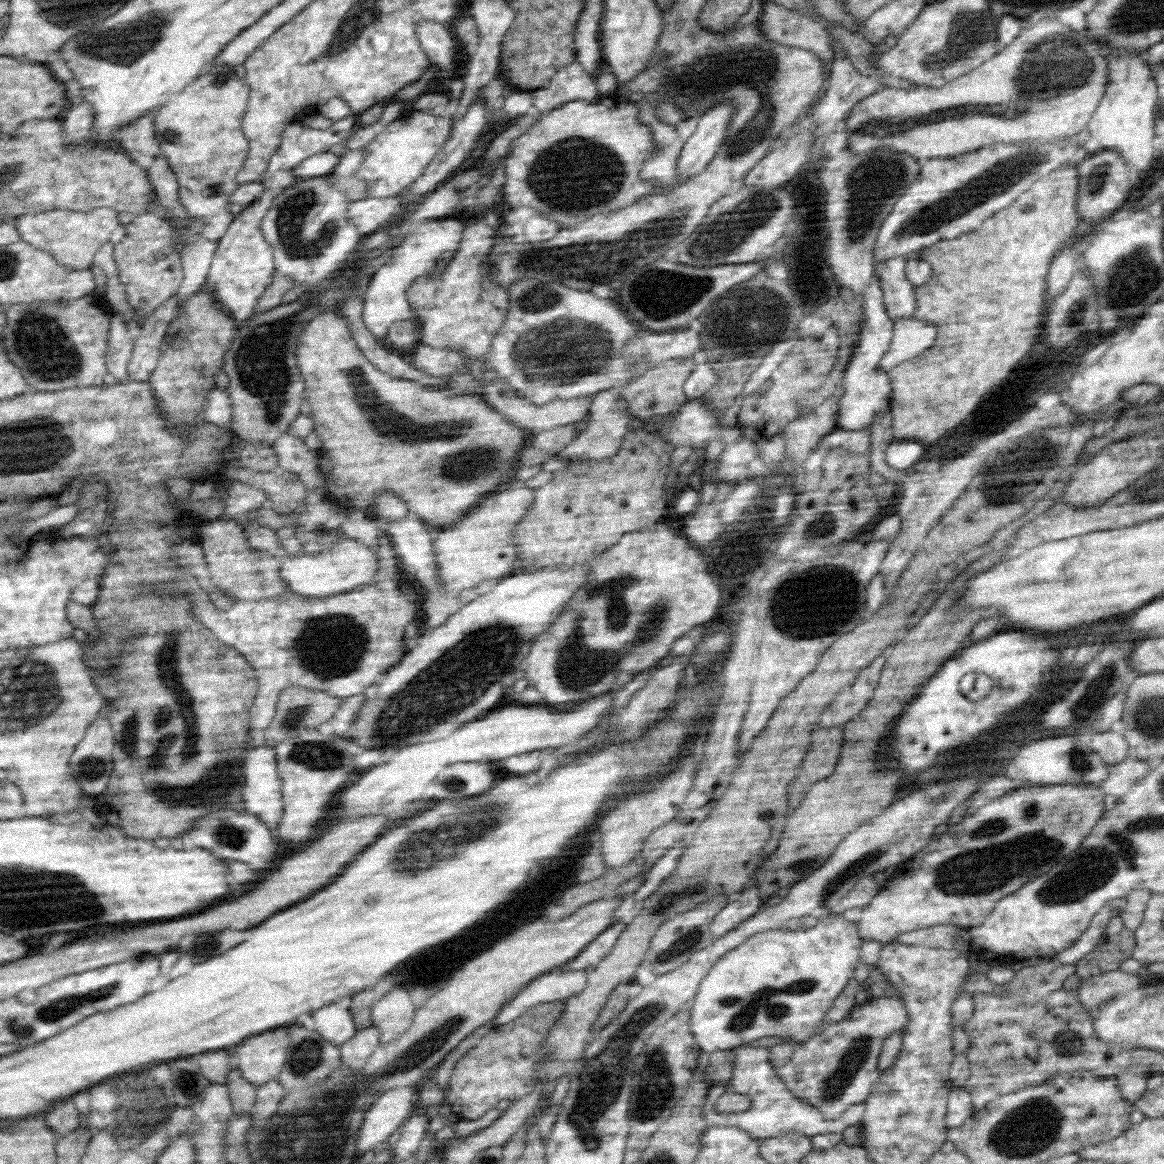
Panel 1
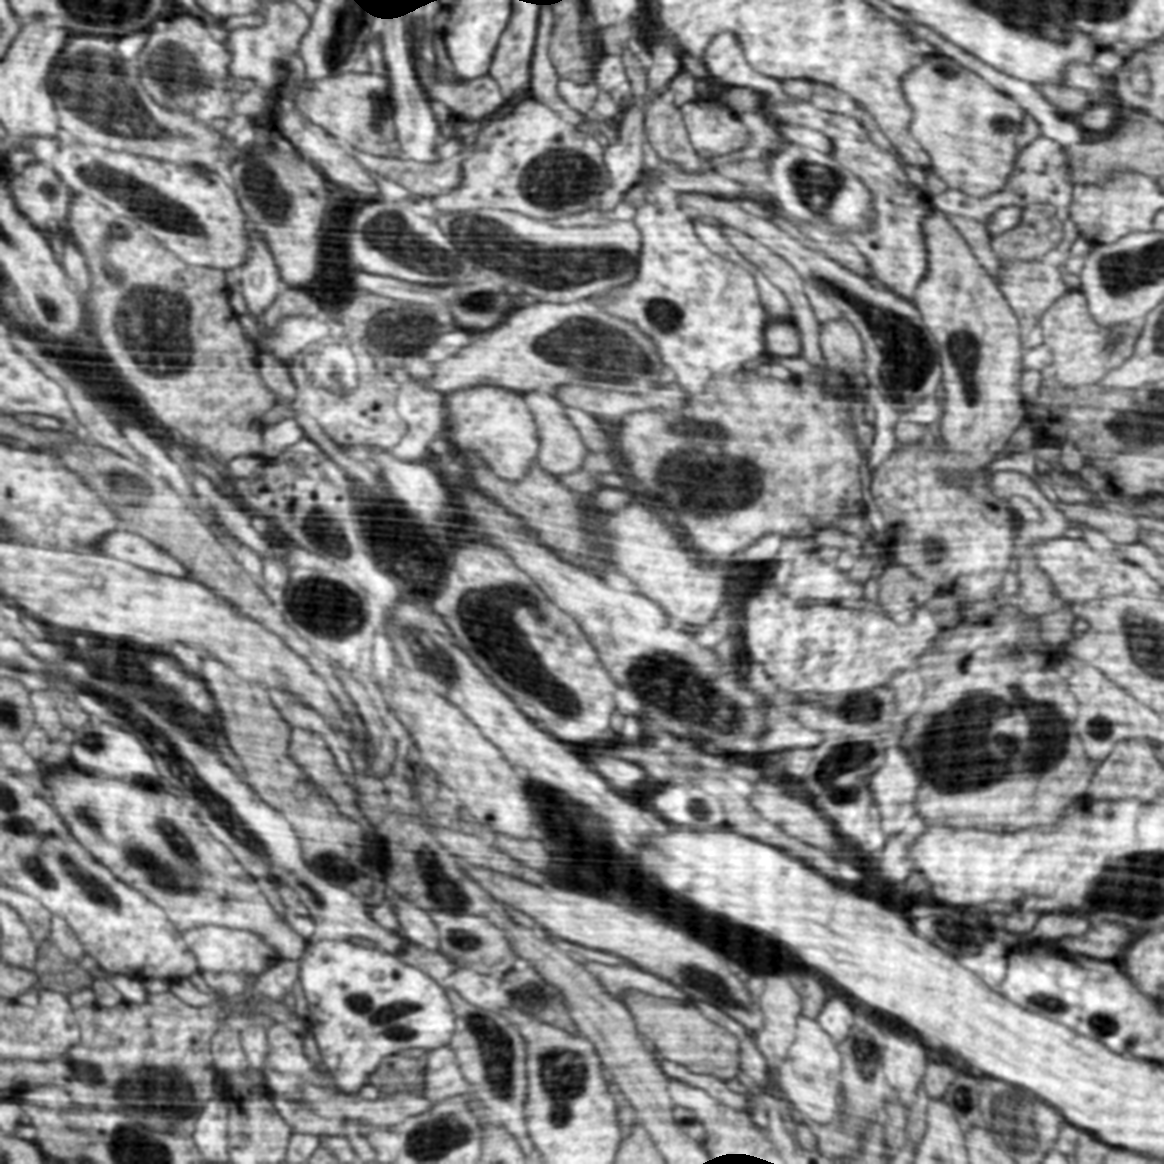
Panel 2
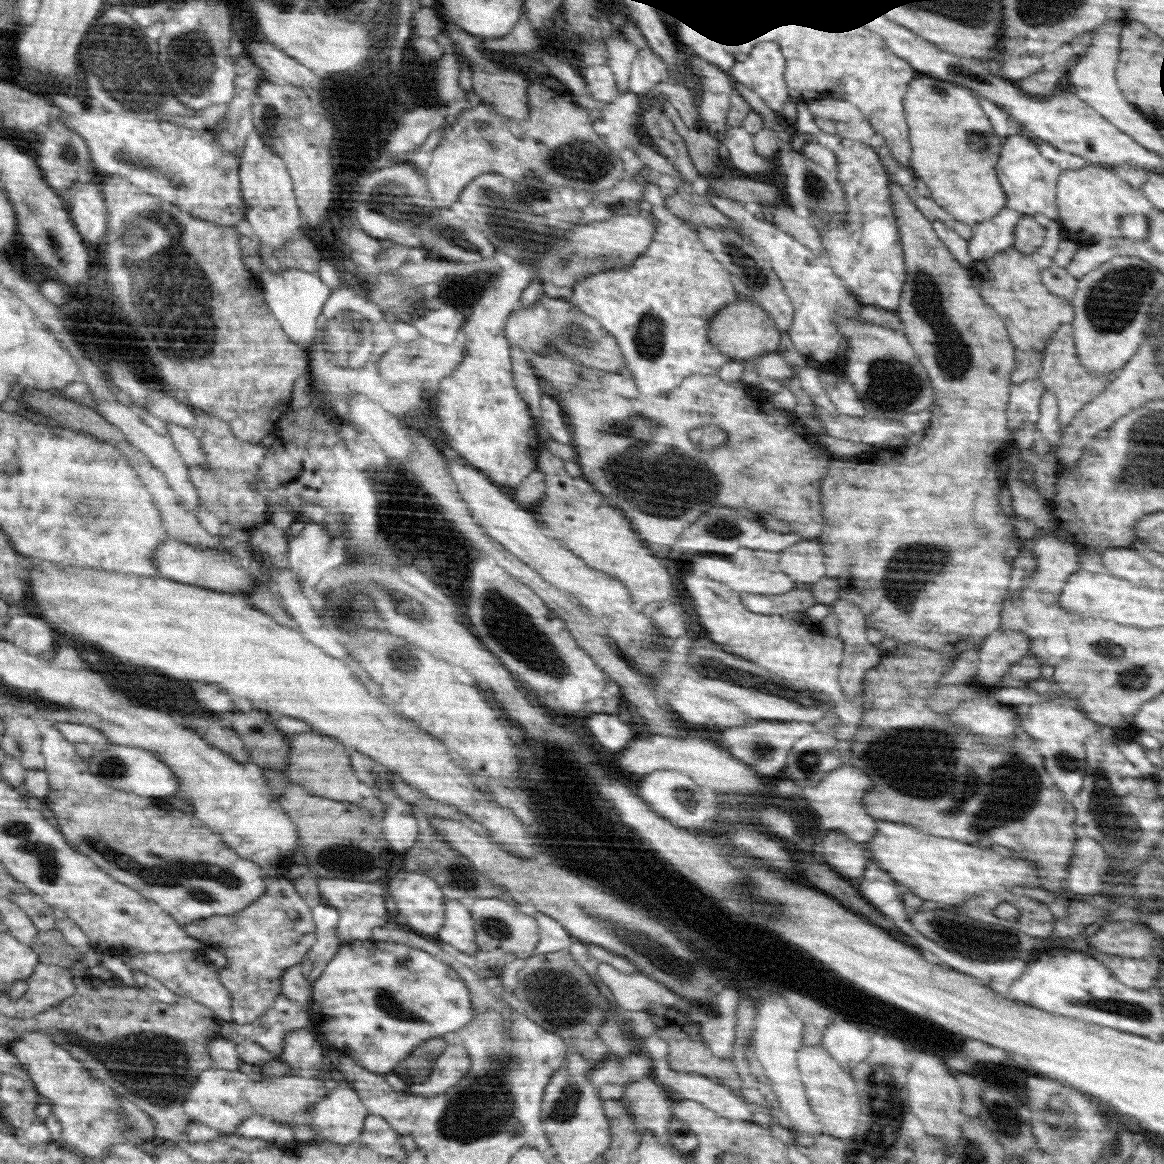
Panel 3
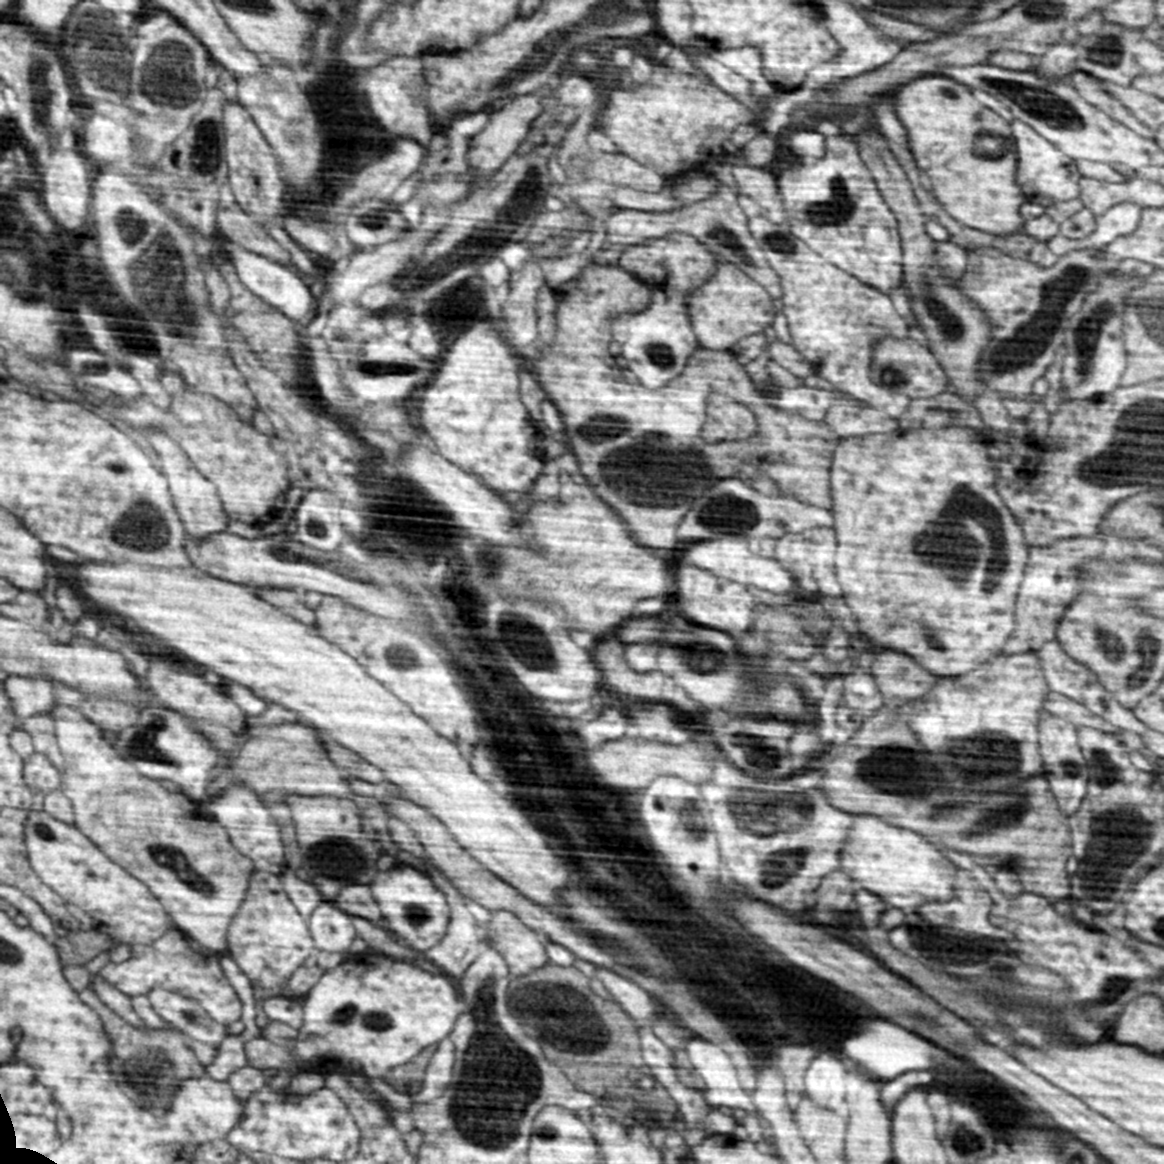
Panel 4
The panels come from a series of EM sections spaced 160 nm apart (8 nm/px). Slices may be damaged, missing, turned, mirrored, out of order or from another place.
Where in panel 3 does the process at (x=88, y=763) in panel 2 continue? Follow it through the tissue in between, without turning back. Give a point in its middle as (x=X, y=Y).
(x=129, y=769)

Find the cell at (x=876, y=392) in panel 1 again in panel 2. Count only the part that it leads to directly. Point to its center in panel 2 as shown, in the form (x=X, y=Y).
(x=278, y=438)

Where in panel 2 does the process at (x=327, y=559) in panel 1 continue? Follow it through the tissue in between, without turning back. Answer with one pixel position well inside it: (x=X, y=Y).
(x=821, y=582)

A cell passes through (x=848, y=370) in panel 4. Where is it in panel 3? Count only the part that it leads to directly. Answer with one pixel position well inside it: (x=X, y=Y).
(x=821, y=301)

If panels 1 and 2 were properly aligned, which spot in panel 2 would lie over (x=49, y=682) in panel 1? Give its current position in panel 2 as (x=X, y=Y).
(x=1134, y=642)

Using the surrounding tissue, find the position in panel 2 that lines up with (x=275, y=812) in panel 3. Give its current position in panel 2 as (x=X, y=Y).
(x=260, y=806)

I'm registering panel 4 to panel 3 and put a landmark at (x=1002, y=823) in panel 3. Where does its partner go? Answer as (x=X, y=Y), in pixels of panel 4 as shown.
(x=999, y=829)

